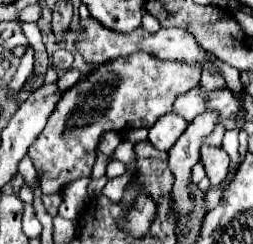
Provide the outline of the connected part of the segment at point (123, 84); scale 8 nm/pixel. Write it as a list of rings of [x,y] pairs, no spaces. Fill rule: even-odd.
[[[131,53],[99,65],[89,75],[67,89],[47,127],[29,149],[29,157],[41,175],[41,191],[57,193],[67,183],[79,177],[89,177],[95,163],[97,143],[107,131],[129,131],[137,127],[149,129],[157,117],[171,111],[171,105],[187,89],[193,89],[201,79],[199,65],[183,65],[183,61],[159,61],[151,53]]]

